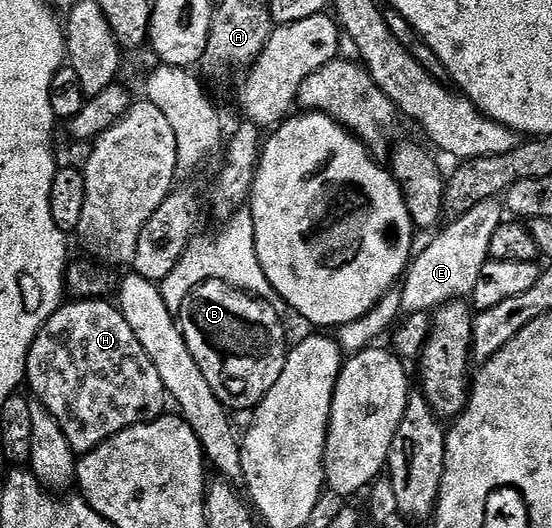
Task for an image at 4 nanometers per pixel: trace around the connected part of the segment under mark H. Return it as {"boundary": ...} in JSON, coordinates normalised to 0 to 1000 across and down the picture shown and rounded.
{"boundary":[[[132,566],[127,578],[125,572],[112,576],[67,631],[45,684],[49,729],[60,735],[58,750],[82,765],[89,780],[83,784],[107,801],[114,824],[121,824],[121,839],[139,862],[165,856],[174,843],[185,843],[230,809],[279,797],[301,780],[303,746],[281,688],[266,665],[259,665],[252,642],[245,642],[245,627],[219,602],[214,580],[196,578],[194,570]]]}

